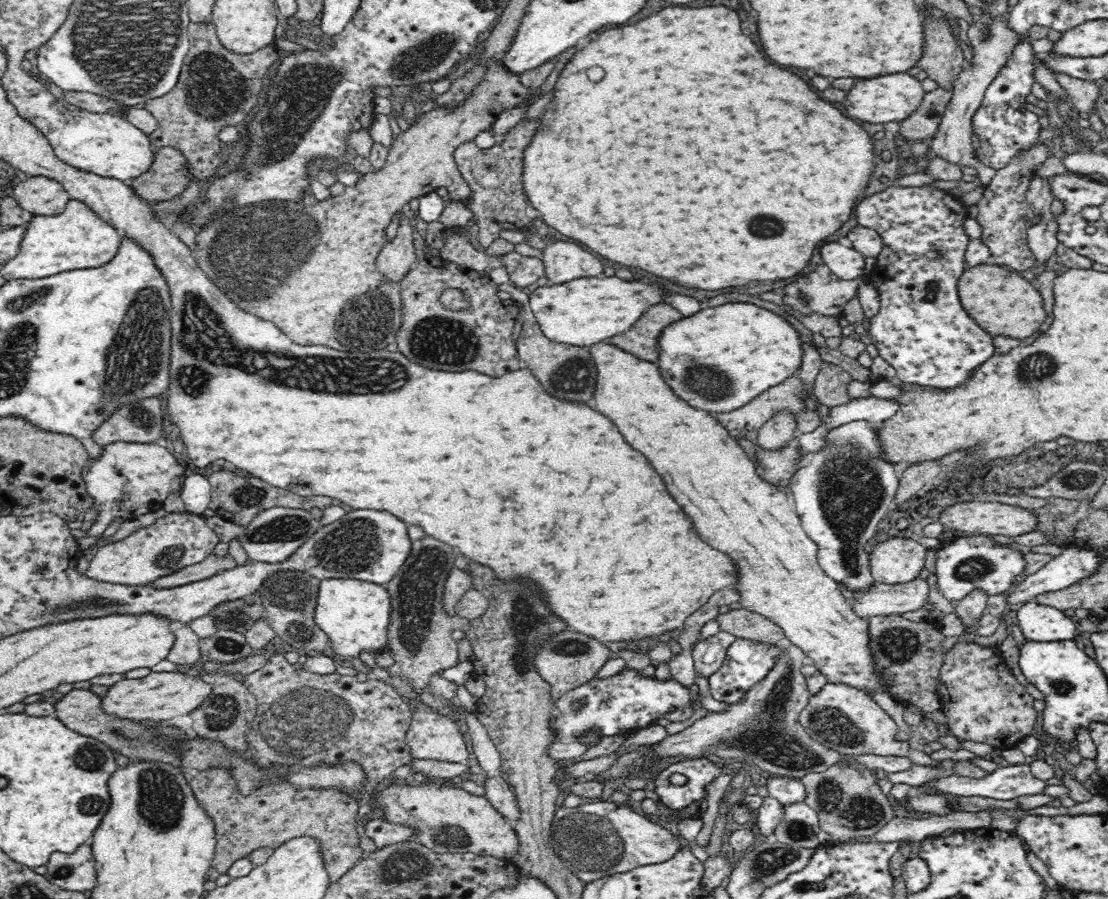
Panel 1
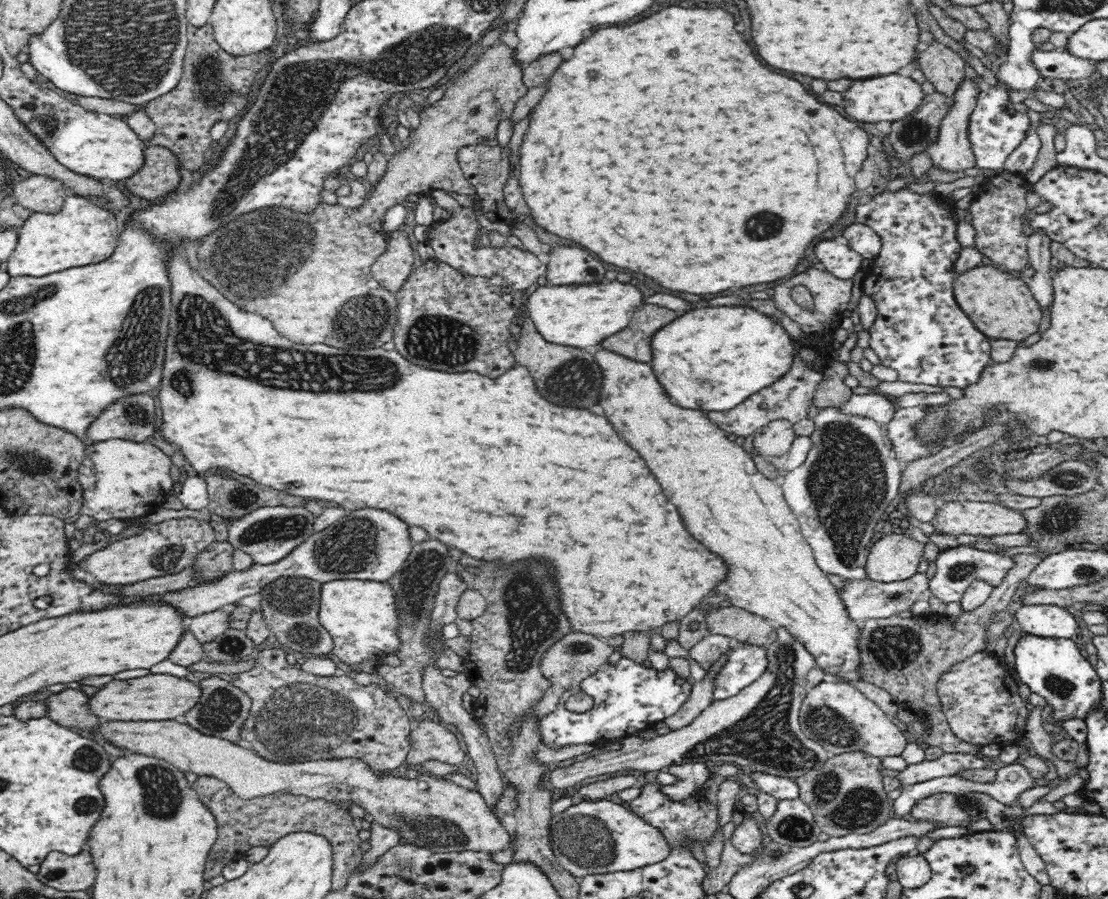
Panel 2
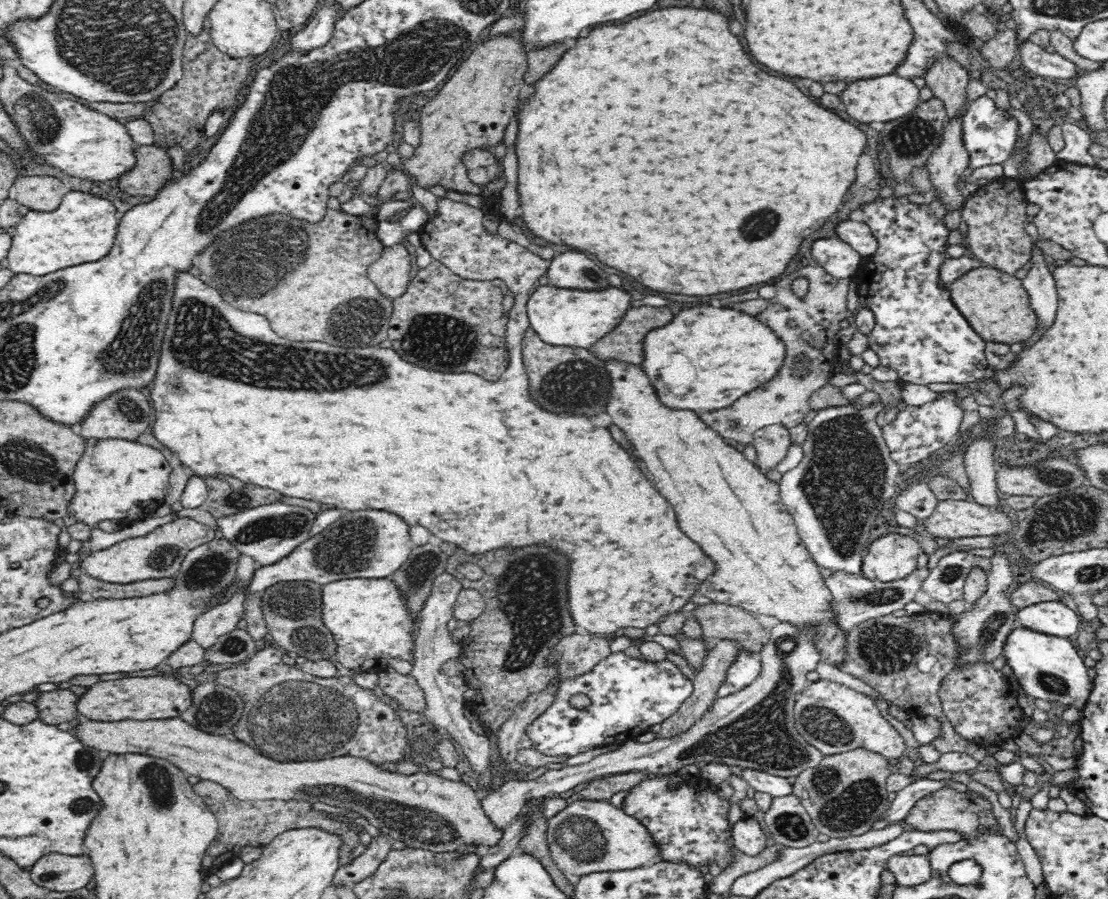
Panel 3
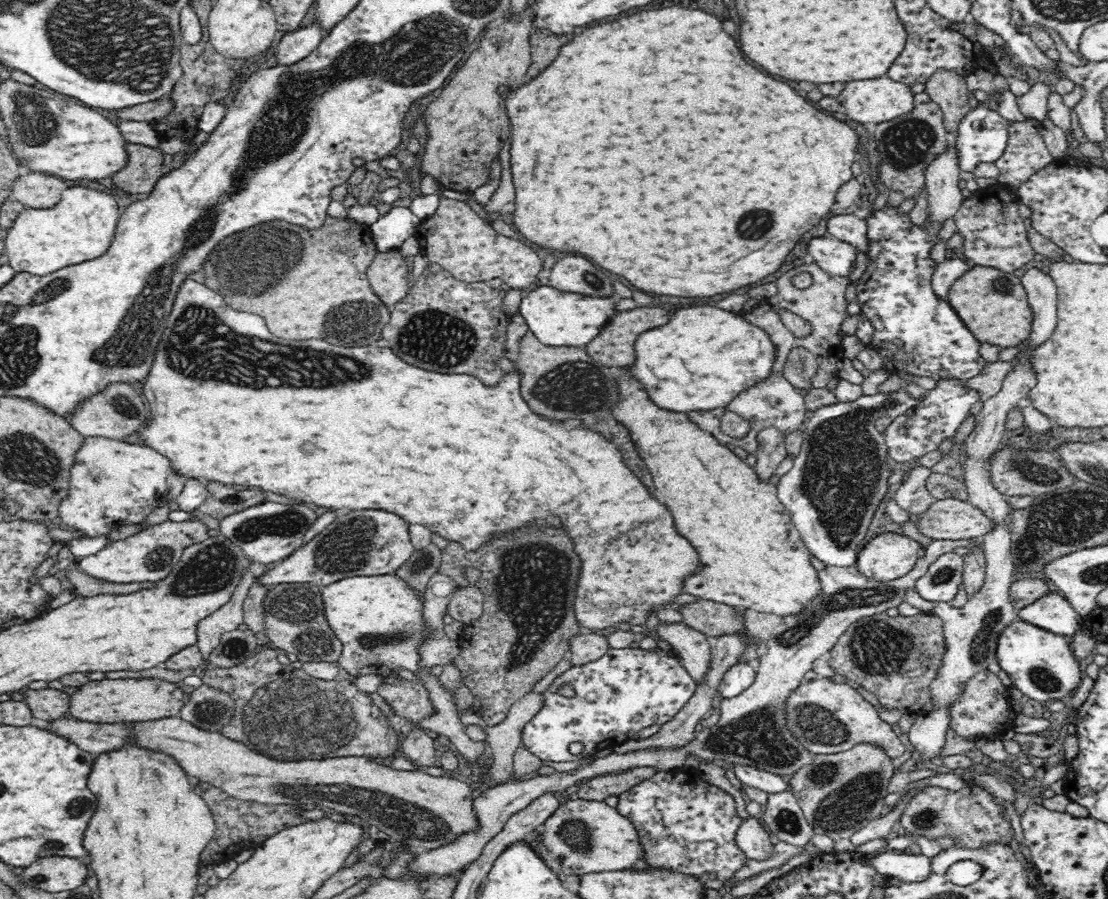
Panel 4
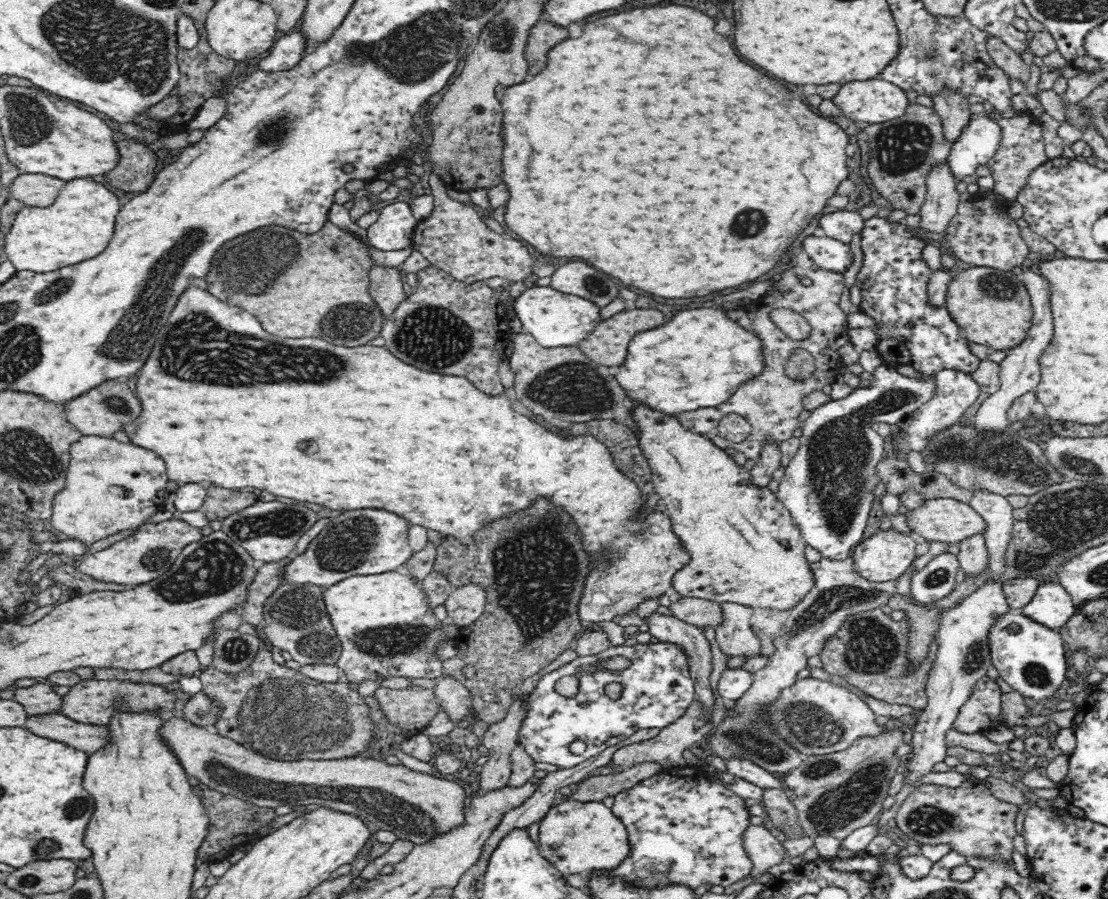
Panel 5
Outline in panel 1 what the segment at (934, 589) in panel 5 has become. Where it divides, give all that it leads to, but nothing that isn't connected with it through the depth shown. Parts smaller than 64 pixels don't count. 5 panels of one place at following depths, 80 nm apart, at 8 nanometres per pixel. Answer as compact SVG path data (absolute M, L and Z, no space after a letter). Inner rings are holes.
M984 536L958 538L956 542L944 544L940 550L936 550L936 554L936 587L944 597L954 603L961 601L975 589L985 590L988 596L1006 593L1006 590L1012 588L1014 578L1021 574L1026 566L1026 560L1020 552L1008 546L994 544Z

